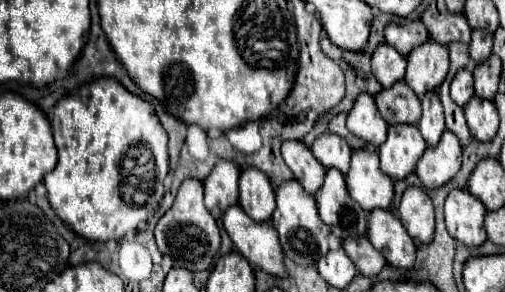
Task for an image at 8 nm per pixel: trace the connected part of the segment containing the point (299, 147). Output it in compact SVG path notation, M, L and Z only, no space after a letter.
M286 140L282 144L282 158L286 166L294 172L294 178L302 184L304 192L314 194L322 186L326 168L314 158L314 154L304 142Z

